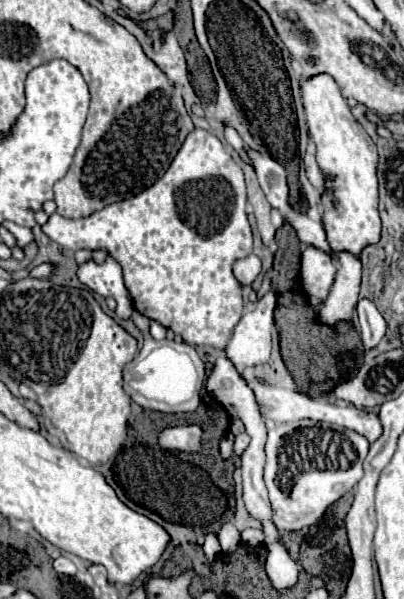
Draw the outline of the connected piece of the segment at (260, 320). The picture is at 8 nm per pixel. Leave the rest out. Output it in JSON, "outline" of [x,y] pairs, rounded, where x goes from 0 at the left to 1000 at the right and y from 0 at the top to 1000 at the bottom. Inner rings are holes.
{"outline":[[[666,486],[631,506],[626,519],[611,519],[562,576],[562,596],[582,606],[587,619],[601,623],[611,613],[656,606],[671,593],[671,546],[681,519],[681,489]]]}

